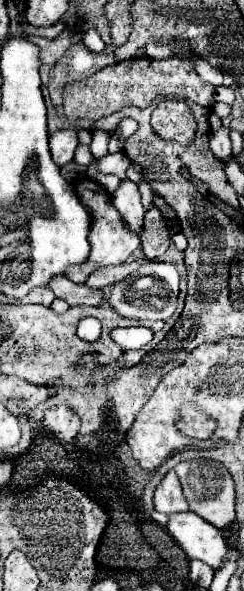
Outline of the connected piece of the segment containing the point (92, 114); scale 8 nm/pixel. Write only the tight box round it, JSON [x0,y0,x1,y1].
[63,57,213,121]

